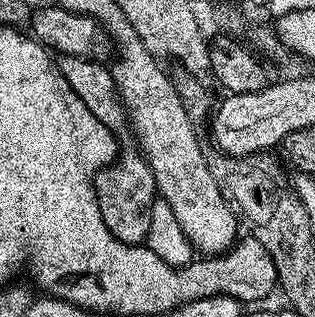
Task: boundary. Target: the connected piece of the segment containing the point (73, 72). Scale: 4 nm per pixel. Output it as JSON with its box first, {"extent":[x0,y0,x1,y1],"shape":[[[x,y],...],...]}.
{"extent":[59,55,159,243],"shape":[[[62,55],[59,66],[65,78],[69,80],[71,89],[79,93],[79,97],[111,129],[119,140],[119,154],[116,160],[104,167],[100,173],[93,178],[95,197],[99,203],[99,213],[103,215],[103,225],[111,229],[111,233],[119,241],[124,243],[145,243],[145,238],[151,227],[151,209],[153,203],[159,198],[155,177],[151,173],[151,165],[141,154],[133,128],[129,125],[129,114],[121,104],[121,98],[117,92],[117,86],[113,80],[113,72],[108,66],[105,67],[93,57],[83,55]]]}

